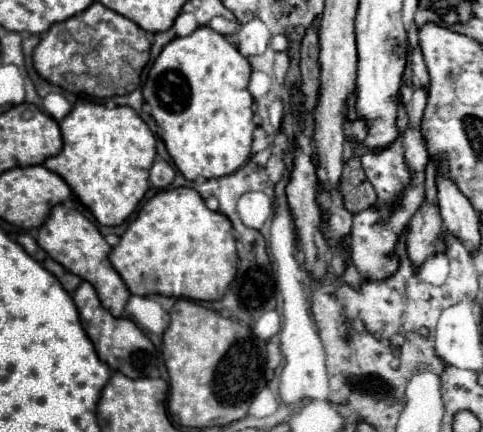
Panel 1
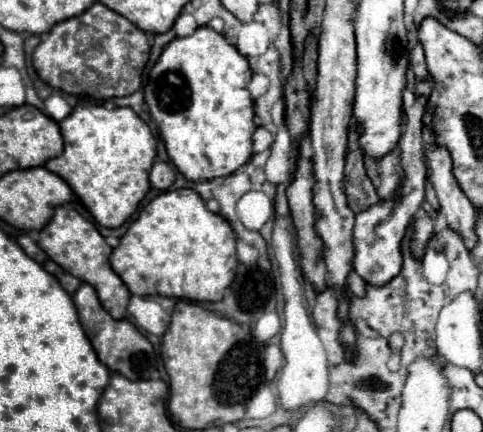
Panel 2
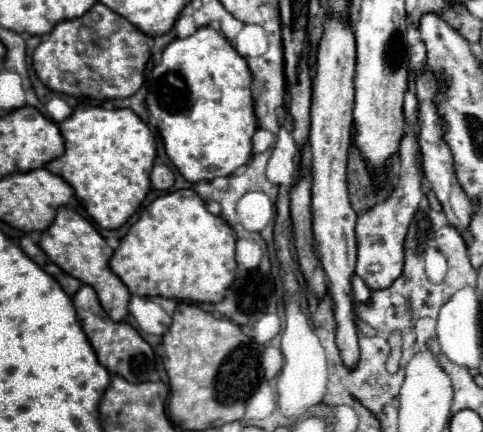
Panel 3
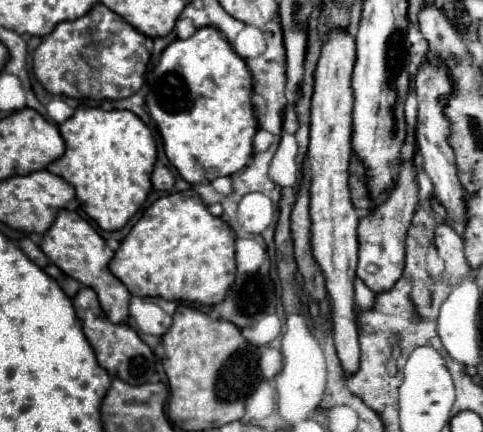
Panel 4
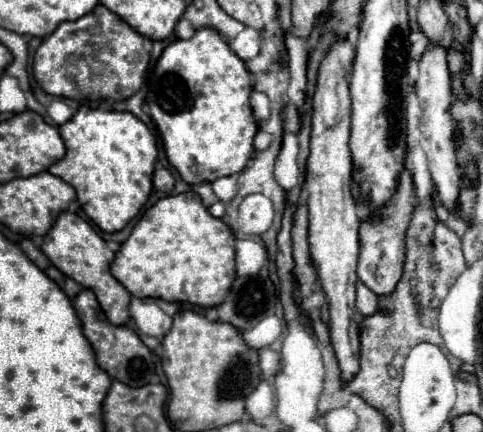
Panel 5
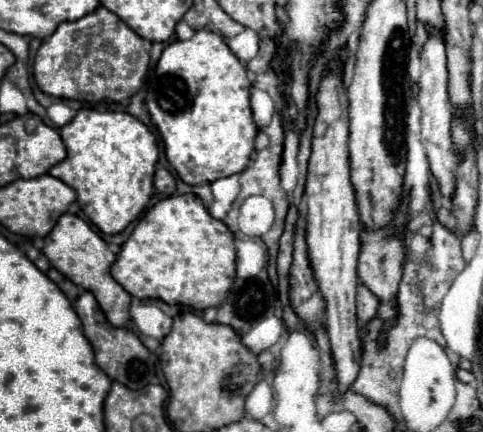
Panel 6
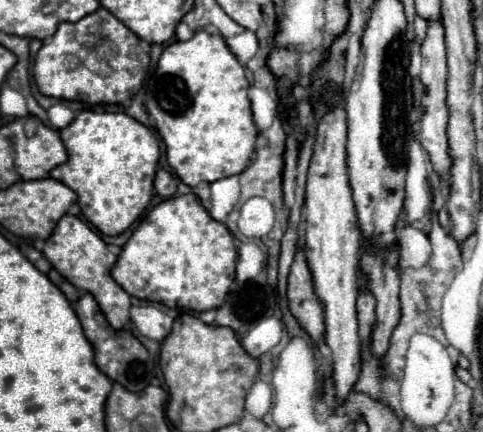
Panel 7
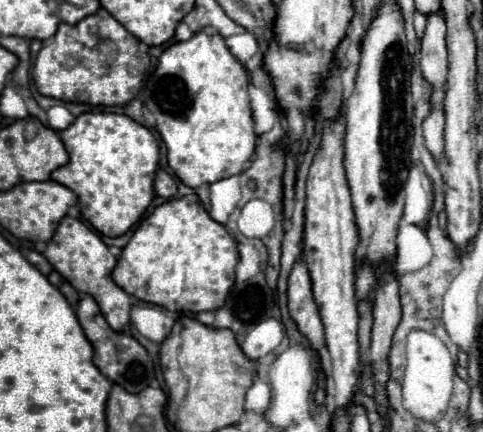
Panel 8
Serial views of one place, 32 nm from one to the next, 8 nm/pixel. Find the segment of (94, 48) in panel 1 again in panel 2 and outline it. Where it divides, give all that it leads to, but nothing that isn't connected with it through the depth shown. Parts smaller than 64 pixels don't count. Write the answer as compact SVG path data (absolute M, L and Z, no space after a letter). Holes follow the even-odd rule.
M96 2L82 16L56 24L34 50L34 68L52 88L96 100L130 96L142 86L142 70L148 62L148 36L124 16Z

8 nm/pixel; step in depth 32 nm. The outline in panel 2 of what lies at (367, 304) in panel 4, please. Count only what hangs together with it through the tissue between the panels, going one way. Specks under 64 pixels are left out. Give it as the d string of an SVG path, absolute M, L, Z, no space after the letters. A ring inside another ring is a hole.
M352 270L350 272L350 276L348 276L348 288L350 288L350 292L354 294L354 296L360 296L360 298L364 298L364 292L366 292L366 282Z

